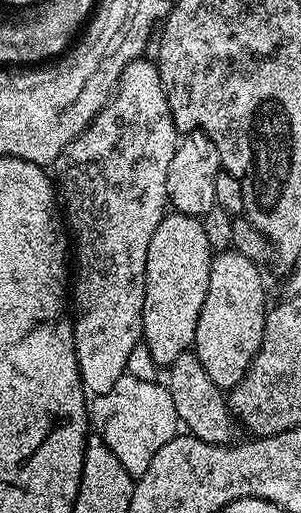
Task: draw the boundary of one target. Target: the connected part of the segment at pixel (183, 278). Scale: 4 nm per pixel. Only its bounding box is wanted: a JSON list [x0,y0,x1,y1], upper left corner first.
[142,211,214,367]

